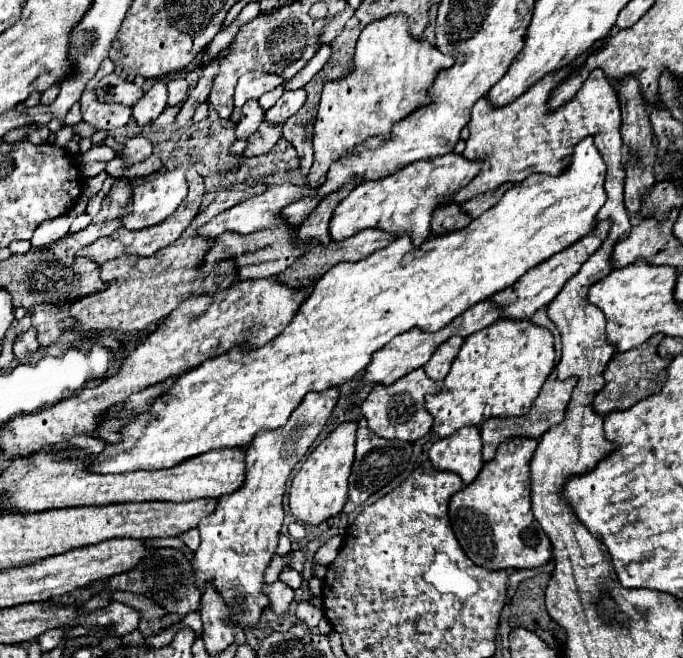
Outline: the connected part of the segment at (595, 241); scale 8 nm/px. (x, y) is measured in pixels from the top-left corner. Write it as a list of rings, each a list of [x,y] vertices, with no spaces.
[[[610,220],[598,222],[598,230],[594,230],[590,238],[582,238],[582,242],[574,242],[570,250],[562,250],[562,254],[554,254],[550,262],[542,262],[542,266],[534,266],[534,270],[528,270],[522,278],[518,278],[518,282],[514,282],[514,286],[508,286],[506,290],[502,290],[502,294],[494,294],[492,302],[504,308],[506,318],[514,318],[514,320],[530,318],[538,308],[546,306],[562,290],[566,280],[580,270],[580,266],[588,260],[588,256],[592,256],[602,246],[602,242],[608,238],[608,232],[610,232]]]

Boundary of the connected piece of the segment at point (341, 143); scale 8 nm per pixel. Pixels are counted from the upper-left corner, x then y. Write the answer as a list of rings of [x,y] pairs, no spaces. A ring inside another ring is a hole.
[[[392,14],[368,24],[356,42],[348,74],[324,84],[314,122],[314,164],[308,172],[308,186],[320,186],[326,180],[326,170],[344,154],[354,152],[356,146],[368,138],[386,138],[396,122],[416,110],[416,106],[428,104],[428,88],[438,70],[450,68],[452,64],[452,56],[446,56],[436,46],[410,36],[404,14]]]

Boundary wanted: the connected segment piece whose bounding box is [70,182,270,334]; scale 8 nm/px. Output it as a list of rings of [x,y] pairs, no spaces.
[[[254,184],[244,190],[222,190],[218,198],[206,206],[194,220],[192,224],[182,232],[182,236],[172,242],[170,246],[164,246],[162,250],[156,250],[152,256],[134,256],[134,254],[124,254],[118,256],[106,264],[102,264],[102,280],[108,282],[108,288],[100,294],[90,294],[84,298],[78,298],[70,314],[76,318],[74,330],[78,332],[90,332],[90,330],[104,330],[104,328],[114,328],[114,330],[124,330],[128,334],[142,332],[150,324],[160,322],[166,314],[170,314],[182,300],[194,296],[194,294],[210,294],[214,290],[224,290],[238,278],[238,270],[234,268],[234,260],[222,260],[216,264],[216,270],[212,274],[204,272],[204,256],[208,250],[214,246],[214,240],[198,236],[198,228],[206,224],[210,218],[218,216],[220,212],[228,210],[230,206],[262,194],[270,184]]]

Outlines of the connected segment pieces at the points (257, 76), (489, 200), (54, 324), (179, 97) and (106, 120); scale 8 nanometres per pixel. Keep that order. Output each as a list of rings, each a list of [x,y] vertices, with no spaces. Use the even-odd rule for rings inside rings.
[[[248,72],[244,74],[238,84],[236,84],[236,94],[234,94],[234,104],[238,108],[244,106],[246,100],[250,98],[260,98],[264,92],[274,90],[276,86],[284,83],[284,78],[276,74],[266,74],[266,72]]]
[[[506,182],[506,184],[498,186],[496,190],[488,190],[488,192],[484,192],[484,194],[478,194],[478,196],[470,198],[468,202],[464,202],[462,208],[464,208],[466,212],[470,212],[472,218],[476,218],[476,216],[480,216],[482,212],[486,212],[488,208],[492,208],[492,206],[502,198],[502,194],[504,194],[508,188],[512,188],[512,186],[514,186],[512,182]]]
[[[40,304],[32,310],[32,326],[36,328],[36,338],[42,348],[54,344],[66,330],[66,318],[54,304]]]
[[[176,78],[170,80],[170,88],[168,88],[168,106],[176,106],[186,98],[188,92],[188,82],[184,78]]]
[[[106,58],[103,60],[94,78],[87,84],[80,104],[82,104],[82,120],[94,126],[98,132],[112,132],[120,126],[126,126],[132,116],[132,108],[124,104],[102,104],[96,100],[95,89],[98,82],[115,70],[115,65]]]

